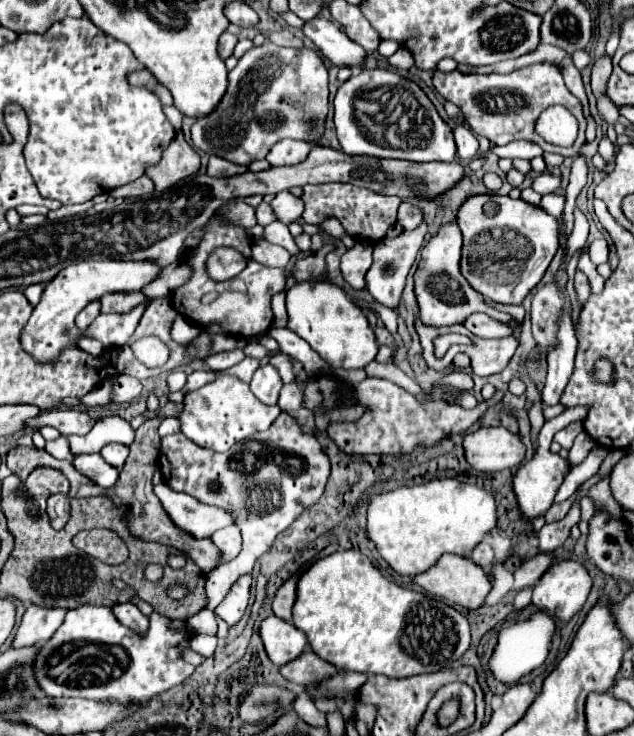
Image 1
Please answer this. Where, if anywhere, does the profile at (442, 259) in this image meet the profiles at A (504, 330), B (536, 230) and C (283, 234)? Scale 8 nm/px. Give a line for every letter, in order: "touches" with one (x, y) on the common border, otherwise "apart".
A: touches (487, 314)
B: touches (460, 260)
C: apart

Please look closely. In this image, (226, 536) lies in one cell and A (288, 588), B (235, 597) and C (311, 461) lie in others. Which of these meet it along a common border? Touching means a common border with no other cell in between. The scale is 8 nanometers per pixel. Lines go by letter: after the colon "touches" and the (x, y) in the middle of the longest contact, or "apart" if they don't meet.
A: apart
B: apart
C: touches (240, 548)

